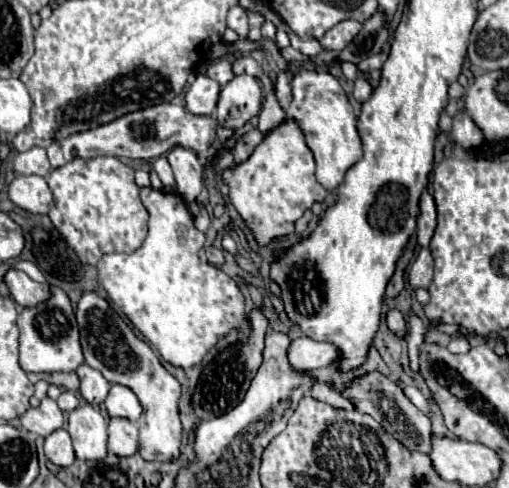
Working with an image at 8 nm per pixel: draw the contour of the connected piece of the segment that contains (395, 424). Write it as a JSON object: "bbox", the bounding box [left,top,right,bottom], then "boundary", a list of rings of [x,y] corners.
{"bbox":[342,371,432,453],"boundary":[[[372,371],[372,373],[366,373],[362,377],[356,377],[348,387],[342,389],[342,397],[350,399],[352,405],[360,413],[372,415],[396,441],[400,441],[410,451],[428,453],[428,445],[430,445],[430,439],[432,439],[430,417],[426,417],[416,405],[412,405],[412,401],[404,395],[404,391],[398,387],[398,383],[390,381],[380,371]]]}

